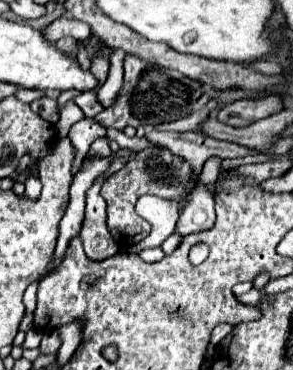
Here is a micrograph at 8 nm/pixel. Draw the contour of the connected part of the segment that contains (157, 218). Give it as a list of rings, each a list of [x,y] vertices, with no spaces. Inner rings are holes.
[[[144,195],[136,203],[136,213],[152,225],[152,231],[142,243],[136,243],[134,247],[130,247],[128,249],[130,253],[140,253],[148,247],[160,247],[162,241],[174,233],[176,221],[178,221],[178,203]]]

